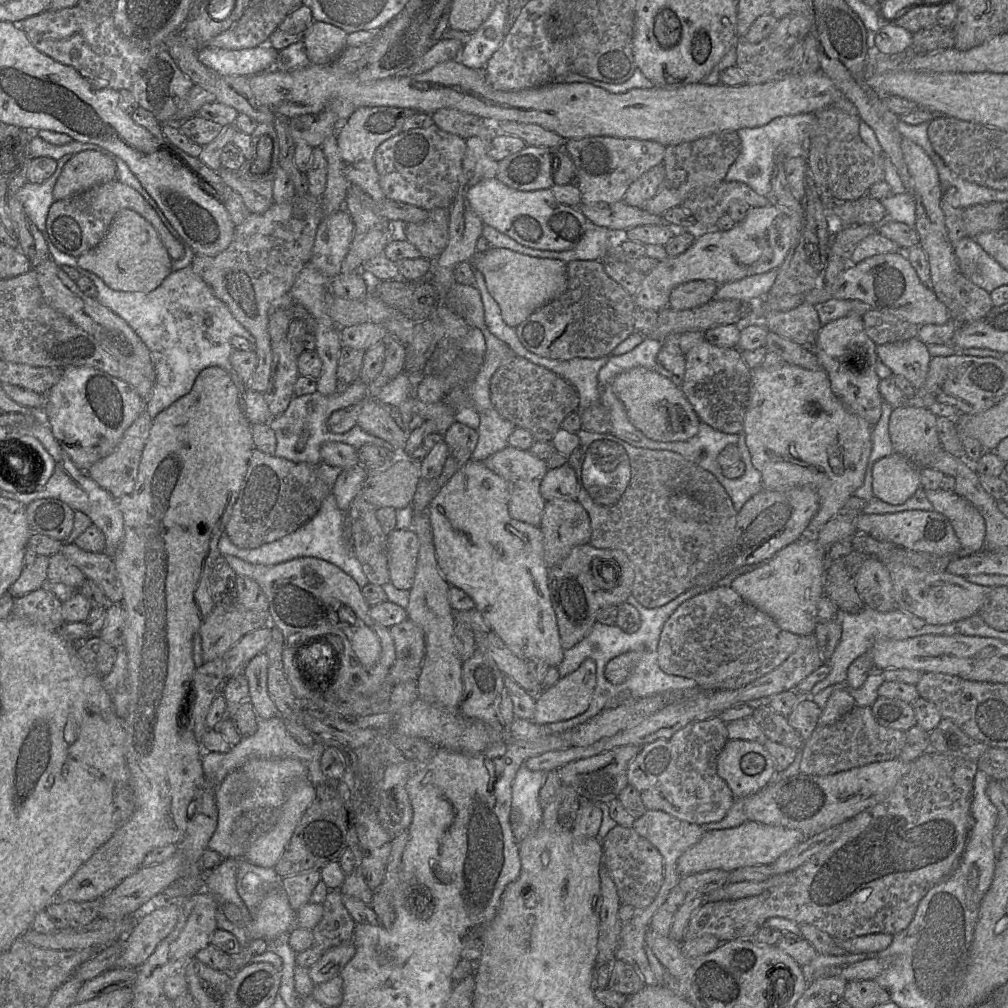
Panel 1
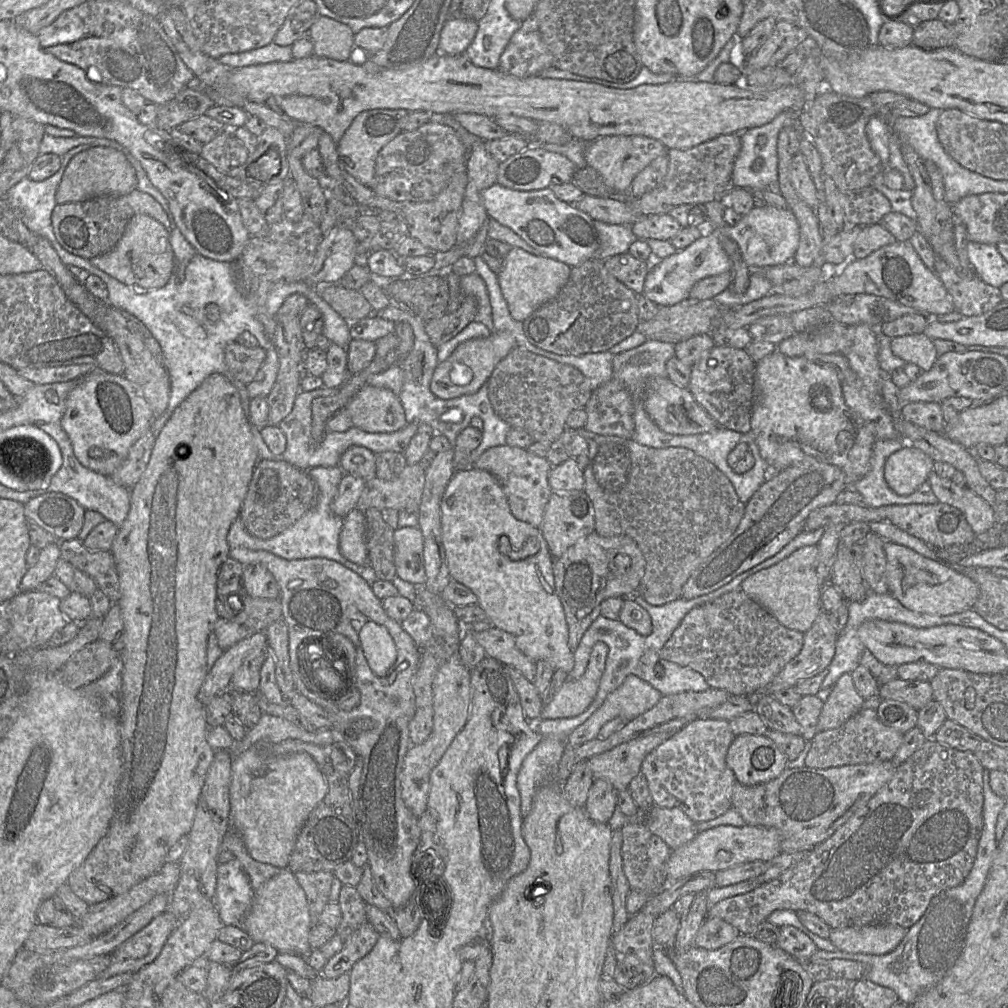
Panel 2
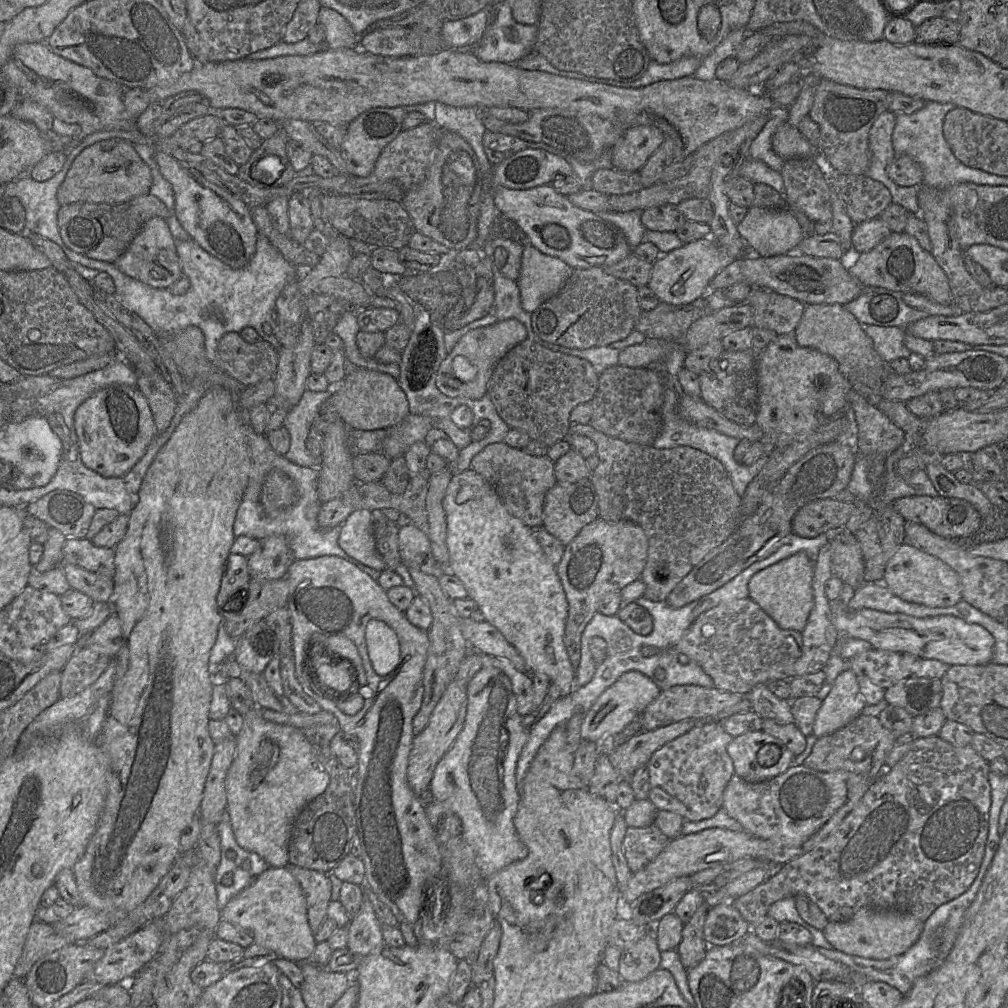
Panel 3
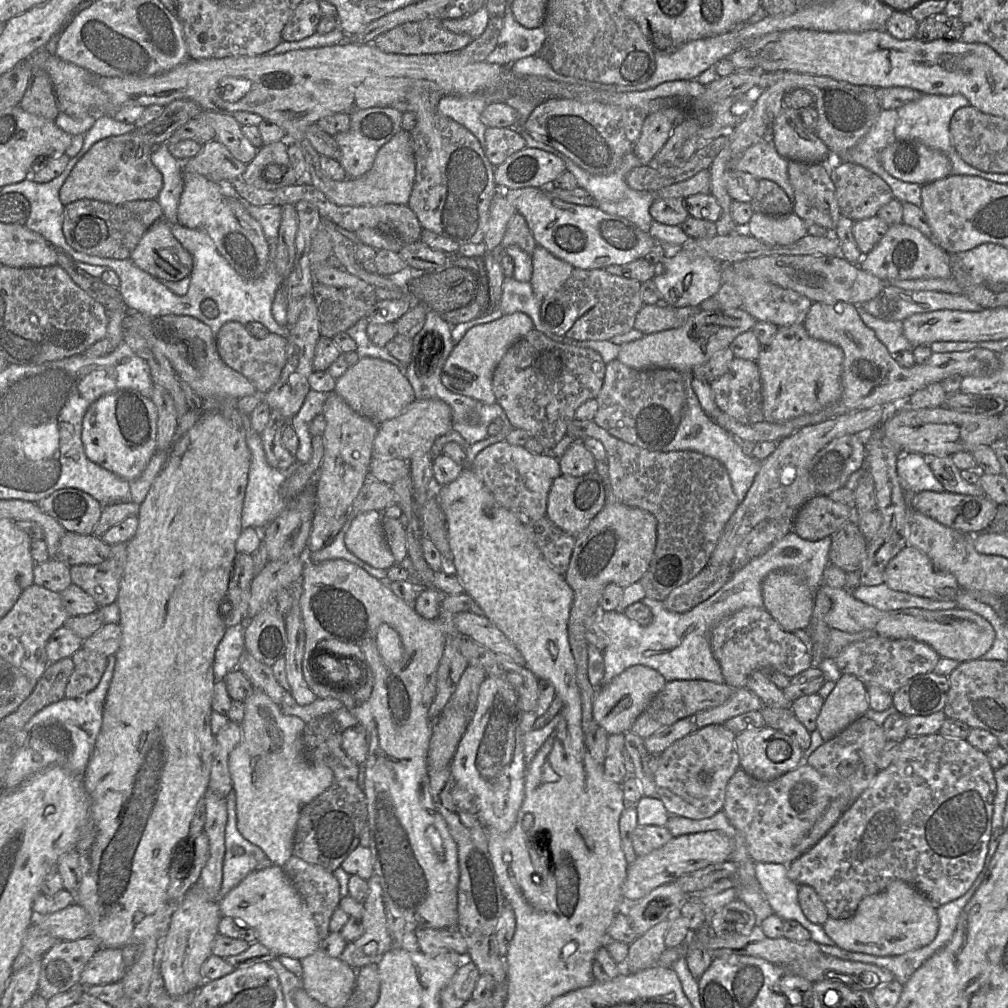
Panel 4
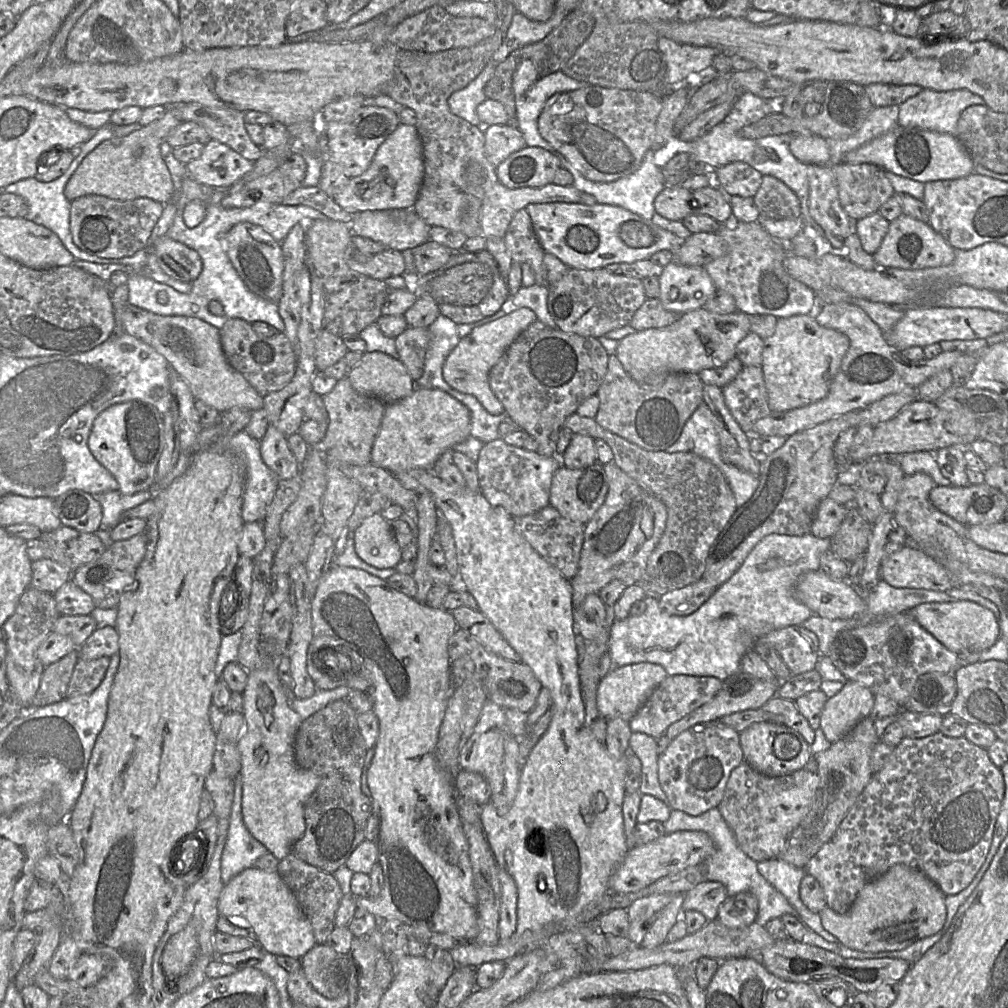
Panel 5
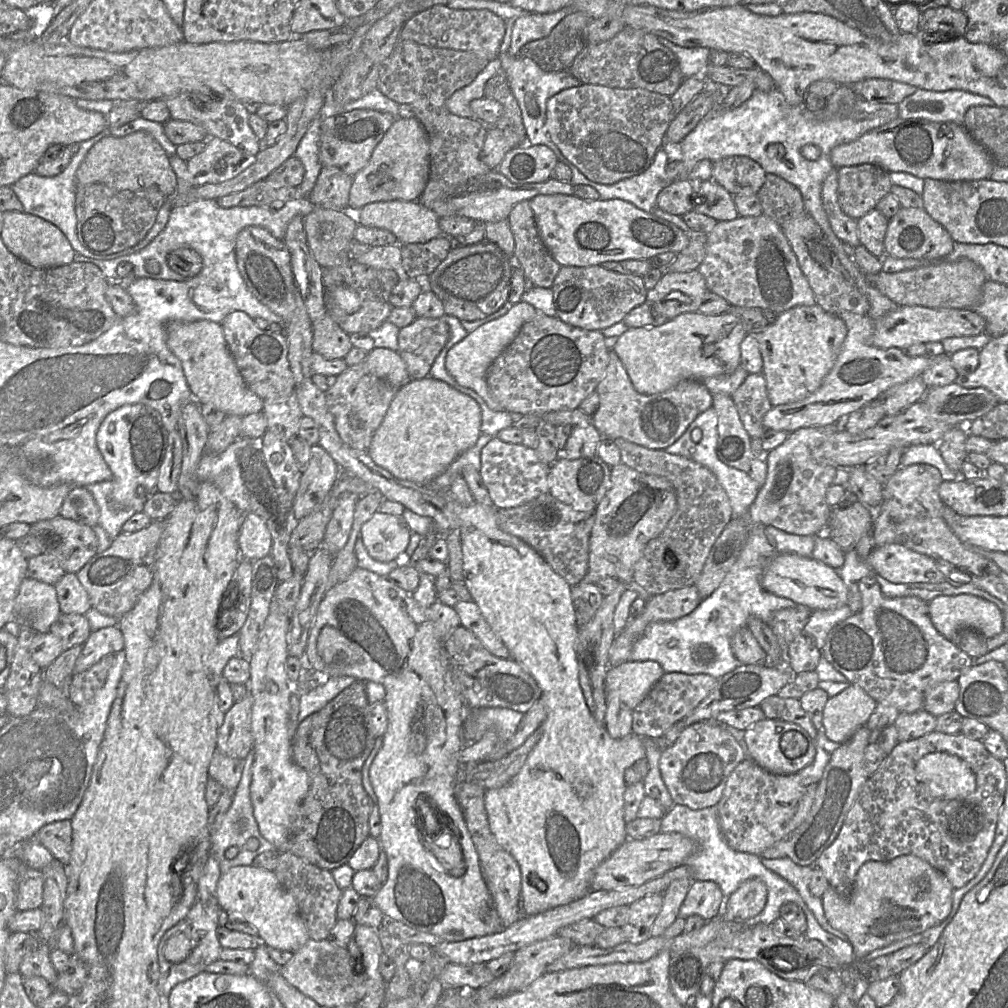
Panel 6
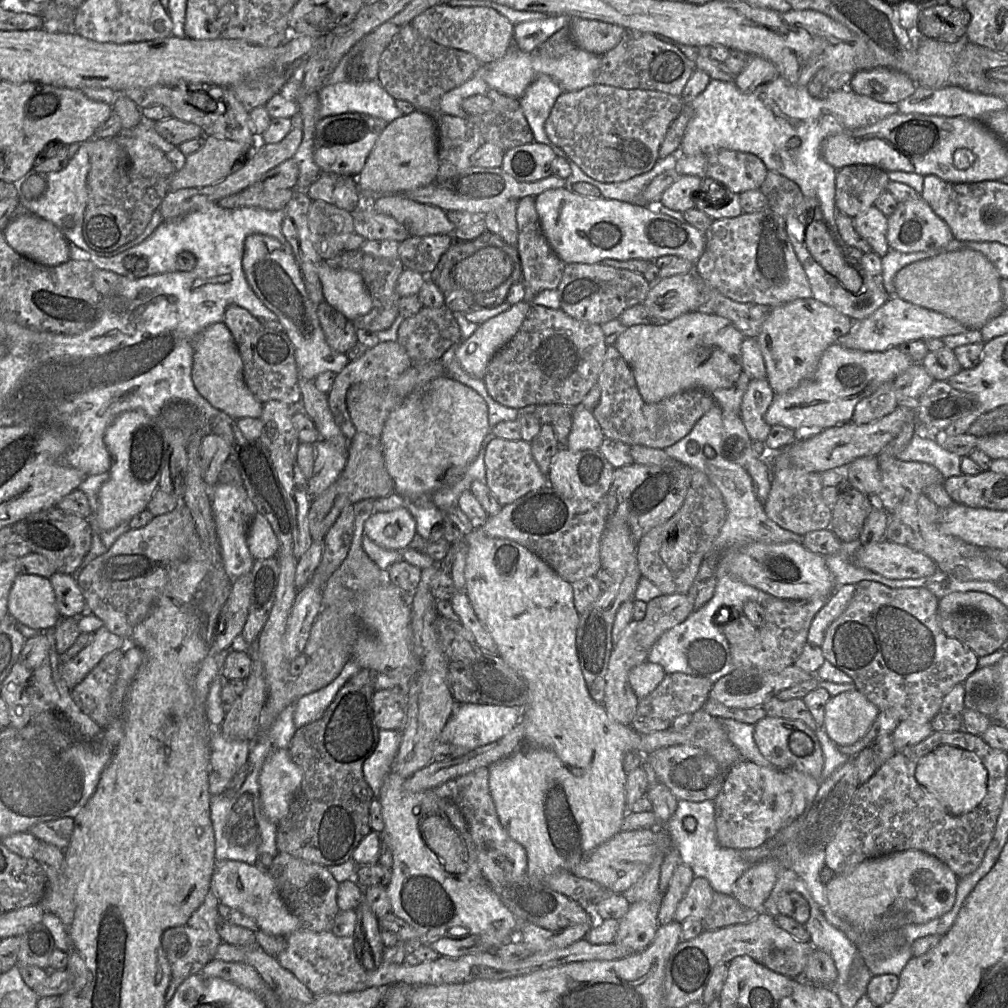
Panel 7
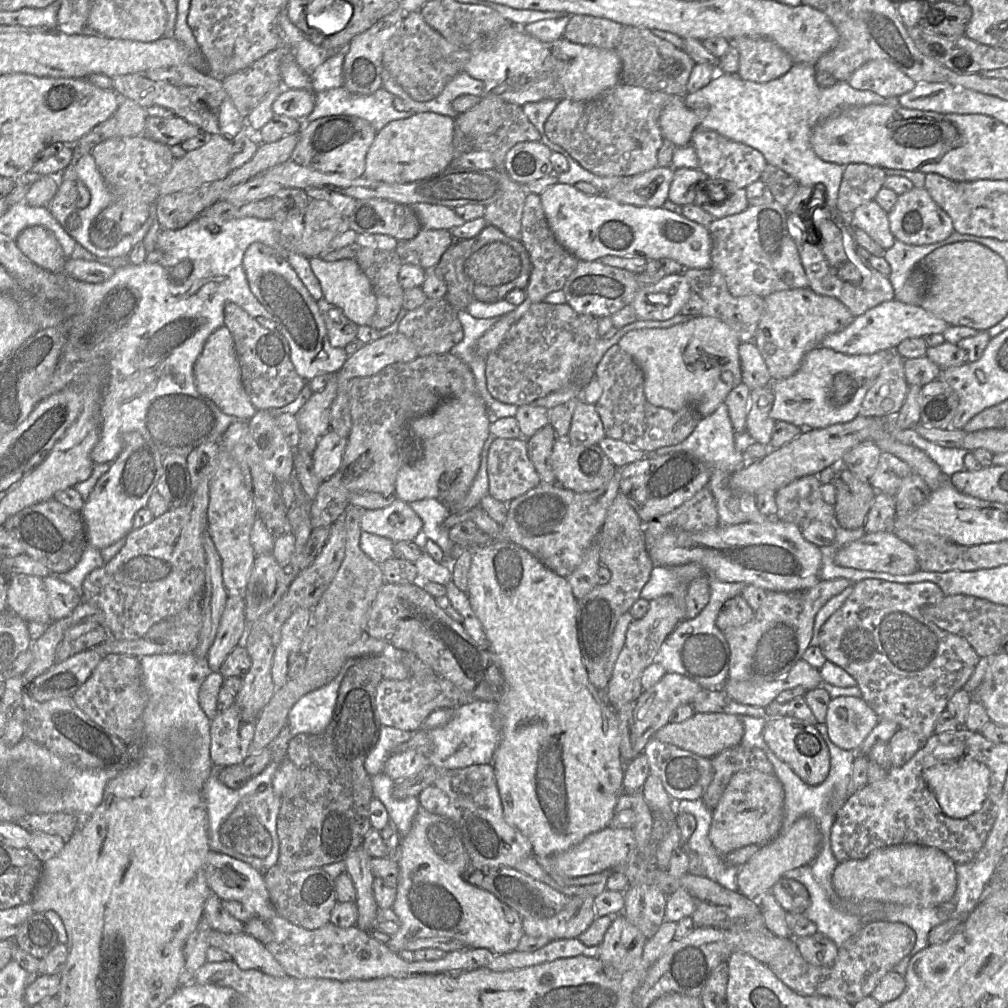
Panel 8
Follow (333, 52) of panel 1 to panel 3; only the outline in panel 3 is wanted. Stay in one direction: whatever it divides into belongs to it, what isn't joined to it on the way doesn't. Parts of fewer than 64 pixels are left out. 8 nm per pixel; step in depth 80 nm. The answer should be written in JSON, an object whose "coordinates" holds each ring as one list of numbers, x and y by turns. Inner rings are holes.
{"coordinates":[[321,6,318,23,325,29,326,49,357,48,359,36,349,22,336,10]]}

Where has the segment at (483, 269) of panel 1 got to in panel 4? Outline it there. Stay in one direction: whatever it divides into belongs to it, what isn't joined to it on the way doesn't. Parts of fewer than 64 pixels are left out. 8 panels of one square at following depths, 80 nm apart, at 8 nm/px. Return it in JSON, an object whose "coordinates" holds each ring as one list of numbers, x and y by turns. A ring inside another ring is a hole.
{"coordinates":[[537,245,531,255,532,277,529,283,537,299,552,295,570,277,574,267]]}

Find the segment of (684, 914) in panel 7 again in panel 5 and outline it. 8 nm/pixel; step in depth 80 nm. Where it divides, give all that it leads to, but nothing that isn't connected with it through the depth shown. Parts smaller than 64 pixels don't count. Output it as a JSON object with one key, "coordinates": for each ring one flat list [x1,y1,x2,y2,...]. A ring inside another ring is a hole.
{"coordinates":[[704,881,683,894,682,912,695,910,702,913,708,921,717,918,720,905,726,900,728,893,726,887,718,881]]}

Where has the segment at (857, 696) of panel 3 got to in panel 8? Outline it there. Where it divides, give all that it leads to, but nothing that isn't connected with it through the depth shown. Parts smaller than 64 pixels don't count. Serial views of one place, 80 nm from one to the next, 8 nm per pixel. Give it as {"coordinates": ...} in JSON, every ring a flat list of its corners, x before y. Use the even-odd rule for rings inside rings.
{"coordinates":[[838,696,830,700,825,718,832,742,844,750,855,751,878,723,879,717,862,699]]}

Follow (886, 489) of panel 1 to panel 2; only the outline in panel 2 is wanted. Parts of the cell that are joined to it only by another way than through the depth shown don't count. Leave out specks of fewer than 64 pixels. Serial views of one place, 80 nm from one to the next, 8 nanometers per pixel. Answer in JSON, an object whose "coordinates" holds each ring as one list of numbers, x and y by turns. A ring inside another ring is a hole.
{"coordinates":[[906,443,886,459,884,478,893,492,909,495,928,481,933,464,934,461,923,451]]}

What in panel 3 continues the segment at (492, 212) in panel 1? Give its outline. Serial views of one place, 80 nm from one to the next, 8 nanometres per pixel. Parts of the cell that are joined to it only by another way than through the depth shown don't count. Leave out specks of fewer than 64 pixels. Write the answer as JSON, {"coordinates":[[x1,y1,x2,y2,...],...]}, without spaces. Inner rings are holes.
{"coordinates":[[542,185,524,190,495,186,493,200,501,216,516,223,528,236,532,246,543,254,559,258,573,269,595,266,604,268,623,260,633,251,620,228,593,212,573,205,566,196,558,193,552,185]]}

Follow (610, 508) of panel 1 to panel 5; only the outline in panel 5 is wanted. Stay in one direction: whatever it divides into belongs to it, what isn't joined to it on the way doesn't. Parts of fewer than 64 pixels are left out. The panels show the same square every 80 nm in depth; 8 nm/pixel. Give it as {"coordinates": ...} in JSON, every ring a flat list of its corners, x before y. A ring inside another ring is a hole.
{"coordinates":[[571,414,563,427,573,434,582,434,607,443,613,452,613,462,628,476,633,478,644,490,661,500,667,508,665,530,648,558,645,571,637,581,647,597,659,600,665,593,693,584,700,579,706,569,706,560,714,542,737,510,736,501,729,484,721,470,709,460,692,452,667,453,648,451,598,425,594,418]]}

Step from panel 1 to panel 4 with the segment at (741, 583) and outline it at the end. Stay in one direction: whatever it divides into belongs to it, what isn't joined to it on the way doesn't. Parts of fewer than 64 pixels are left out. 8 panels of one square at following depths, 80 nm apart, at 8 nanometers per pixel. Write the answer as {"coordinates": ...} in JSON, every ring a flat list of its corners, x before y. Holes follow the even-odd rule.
{"coordinates":[[772,571,762,582,764,609,785,631,806,630,814,609,814,592,797,574]]}

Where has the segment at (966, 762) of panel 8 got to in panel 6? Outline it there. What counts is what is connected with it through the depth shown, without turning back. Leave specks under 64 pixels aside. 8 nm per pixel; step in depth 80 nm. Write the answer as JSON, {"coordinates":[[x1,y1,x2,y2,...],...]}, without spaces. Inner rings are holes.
{"coordinates":[[947,752,923,756,916,763,915,776,946,799,963,798,976,788,976,778,969,765]]}

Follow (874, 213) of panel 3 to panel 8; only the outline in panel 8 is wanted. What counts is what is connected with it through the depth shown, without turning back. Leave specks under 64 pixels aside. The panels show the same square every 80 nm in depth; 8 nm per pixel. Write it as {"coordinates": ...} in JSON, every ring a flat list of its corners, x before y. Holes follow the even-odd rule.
{"coordinates":[[851,163,844,167,837,197,837,209,849,215,860,205,873,200,883,187,884,169,865,163]]}

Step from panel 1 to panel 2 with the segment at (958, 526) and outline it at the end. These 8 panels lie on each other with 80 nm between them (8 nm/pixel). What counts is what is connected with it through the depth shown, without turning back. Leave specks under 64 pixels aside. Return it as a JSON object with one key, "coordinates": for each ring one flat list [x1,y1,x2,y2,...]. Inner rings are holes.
{"coordinates":[[933,470,928,483,938,502,959,509,975,535,987,531,994,522,992,506,966,485,958,486,949,478,939,477]]}

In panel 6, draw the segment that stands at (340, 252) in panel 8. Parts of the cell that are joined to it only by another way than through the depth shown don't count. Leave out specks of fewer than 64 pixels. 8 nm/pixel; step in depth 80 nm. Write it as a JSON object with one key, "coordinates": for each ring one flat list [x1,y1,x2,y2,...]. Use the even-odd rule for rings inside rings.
{"coordinates":[[354,258,338,266,323,268,322,283,324,286,324,305,326,312,348,334,356,332,368,333,385,323,392,312,393,306,389,296,393,287,399,281,399,274,391,269,377,269,358,262],[333,286,347,286,354,289,361,301,361,306,354,313,346,313,339,308,329,296,327,290]]}

